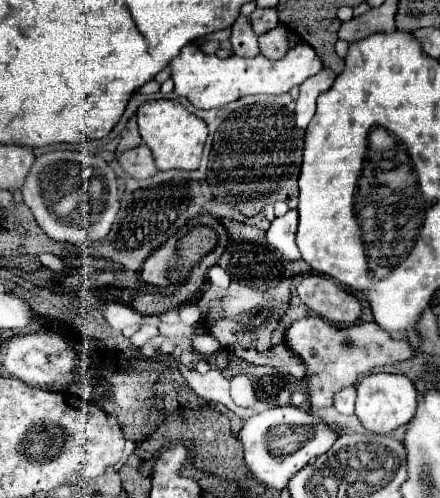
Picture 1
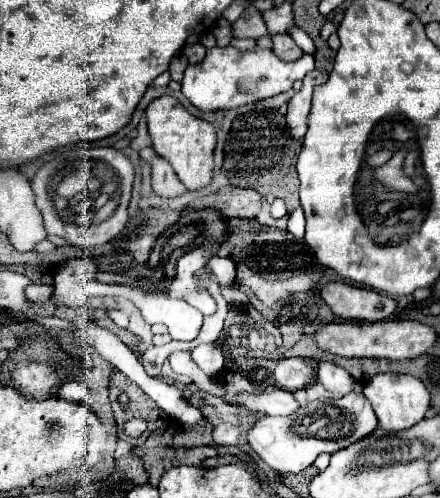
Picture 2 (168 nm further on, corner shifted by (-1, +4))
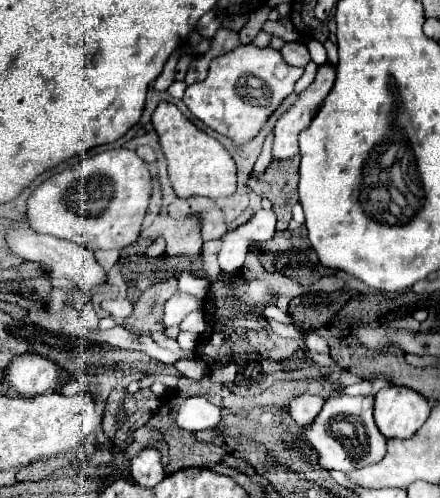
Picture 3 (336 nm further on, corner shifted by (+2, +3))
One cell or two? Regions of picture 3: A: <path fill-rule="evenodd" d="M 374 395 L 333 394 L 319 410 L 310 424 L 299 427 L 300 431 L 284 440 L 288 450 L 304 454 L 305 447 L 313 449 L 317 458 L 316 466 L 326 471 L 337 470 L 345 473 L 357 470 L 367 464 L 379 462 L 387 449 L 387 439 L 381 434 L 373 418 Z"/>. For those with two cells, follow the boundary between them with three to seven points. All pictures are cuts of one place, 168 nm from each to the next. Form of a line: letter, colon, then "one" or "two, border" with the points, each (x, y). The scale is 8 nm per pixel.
A: one

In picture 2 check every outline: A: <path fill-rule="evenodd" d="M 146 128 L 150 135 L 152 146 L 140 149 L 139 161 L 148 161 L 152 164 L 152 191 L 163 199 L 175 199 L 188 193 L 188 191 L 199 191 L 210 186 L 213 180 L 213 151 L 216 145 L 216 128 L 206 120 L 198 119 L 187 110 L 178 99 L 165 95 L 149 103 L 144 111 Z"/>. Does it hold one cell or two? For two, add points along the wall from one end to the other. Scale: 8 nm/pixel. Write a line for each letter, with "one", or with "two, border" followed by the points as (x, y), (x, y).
A: two, border (152, 146), (151, 148), (170, 164), (180, 182), (188, 190)

